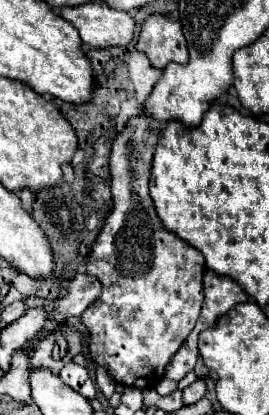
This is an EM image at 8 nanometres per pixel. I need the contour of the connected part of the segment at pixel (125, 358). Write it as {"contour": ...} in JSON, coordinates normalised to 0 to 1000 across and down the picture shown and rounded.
{"contour":[[[543,280],[483,284],[476,304],[431,323],[409,371],[409,419],[416,419],[416,506],[372,549],[364,573],[342,588],[335,617],[320,627],[320,660],[364,670],[379,684],[372,718],[335,733],[297,776],[320,786],[320,834],[327,863],[401,892],[409,911],[454,930],[483,935],[572,935],[617,896],[639,858],[714,800],[743,737],[758,723],[751,665],[758,665],[758,617],[699,593],[662,569],[639,569],[602,549],[602,535],[580,520],[572,487],[550,467],[550,429],[565,405],[572,347],[587,342],[580,318],[558,308]]]}

